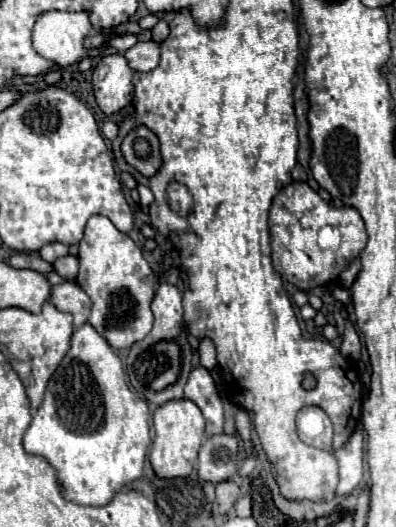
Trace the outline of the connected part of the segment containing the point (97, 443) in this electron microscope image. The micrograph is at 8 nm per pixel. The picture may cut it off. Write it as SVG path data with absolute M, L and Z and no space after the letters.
M84 324L74 330L70 350L48 382L44 402L24 434L24 450L28 454L44 456L58 470L58 480L66 498L72 498L76 504L104 506L118 490L140 478L150 444L150 425L148 404L128 388L120 358L104 336L100 336L90 324Z

